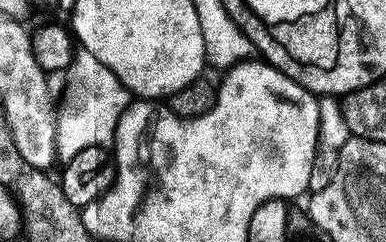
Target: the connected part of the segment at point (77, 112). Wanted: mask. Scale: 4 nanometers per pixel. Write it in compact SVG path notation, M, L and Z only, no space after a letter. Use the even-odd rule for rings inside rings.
M80 54L73 59L68 74L76 86L76 94L70 108L61 110L56 120L56 159L67 162L74 154L82 154L87 148L108 146L116 139L116 127L122 114L128 109L130 93L126 85L98 58Z

